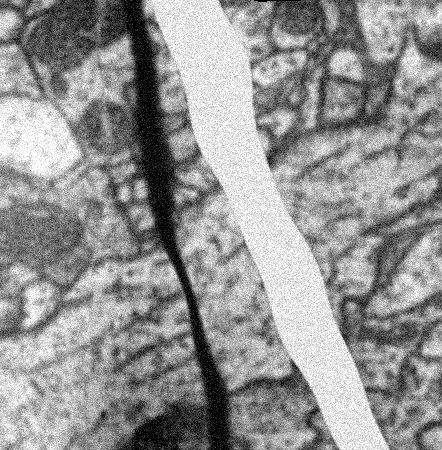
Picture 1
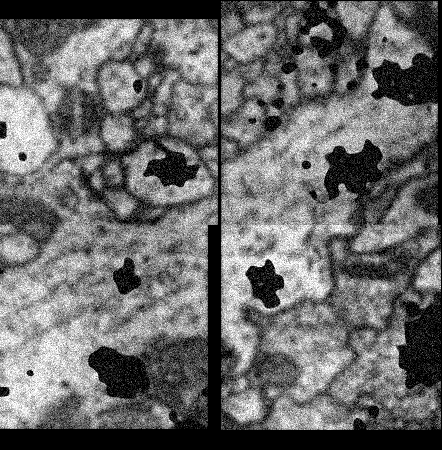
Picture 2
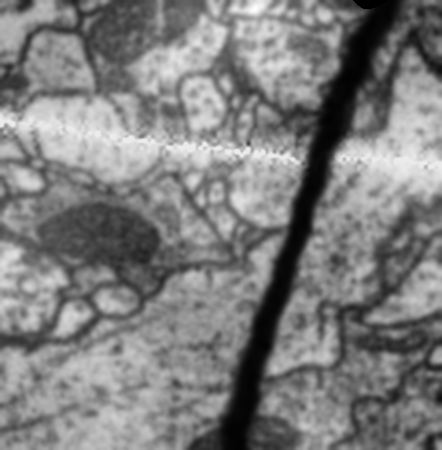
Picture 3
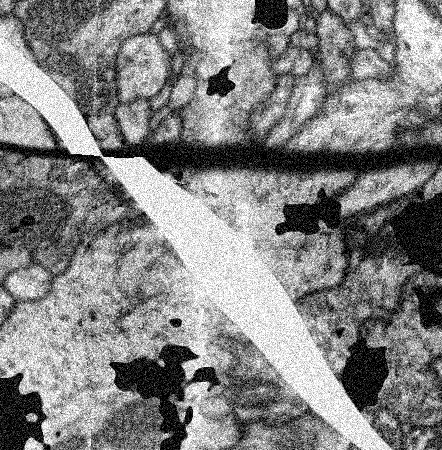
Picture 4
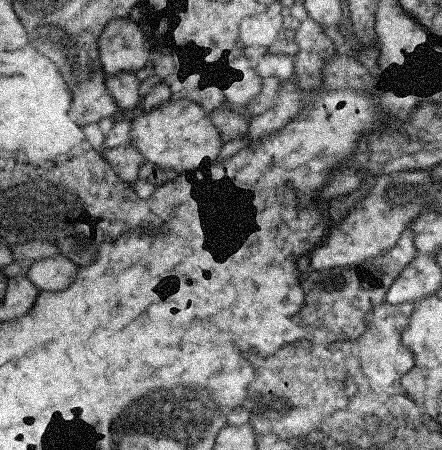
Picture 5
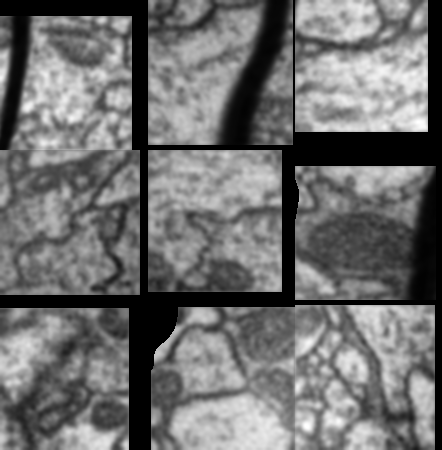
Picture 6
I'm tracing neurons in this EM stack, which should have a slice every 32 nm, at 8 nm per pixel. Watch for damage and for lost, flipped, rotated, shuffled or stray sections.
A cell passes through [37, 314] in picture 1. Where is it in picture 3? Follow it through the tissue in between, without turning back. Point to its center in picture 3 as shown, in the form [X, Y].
[77, 314]

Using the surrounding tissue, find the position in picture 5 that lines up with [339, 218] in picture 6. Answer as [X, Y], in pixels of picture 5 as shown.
[11, 186]

